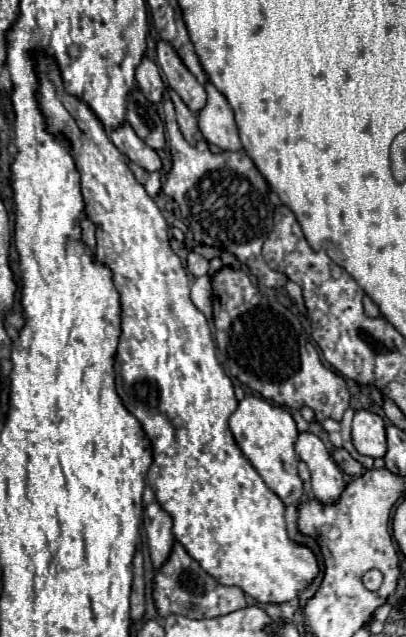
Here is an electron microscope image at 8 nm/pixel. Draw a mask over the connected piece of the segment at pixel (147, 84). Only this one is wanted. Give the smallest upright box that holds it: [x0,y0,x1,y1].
[135,57,165,103]

